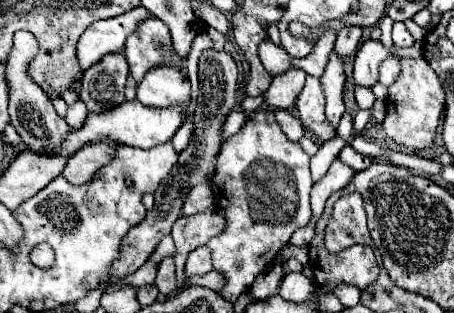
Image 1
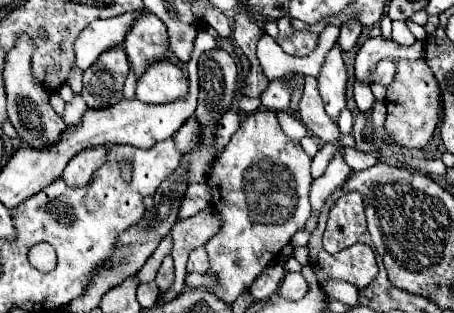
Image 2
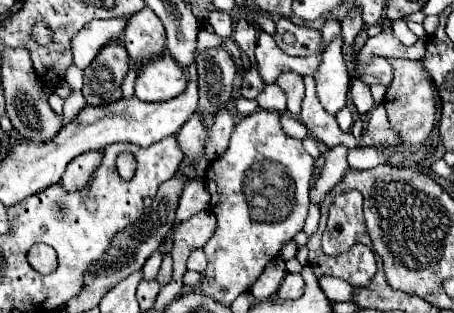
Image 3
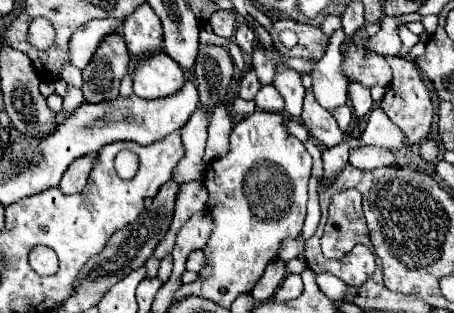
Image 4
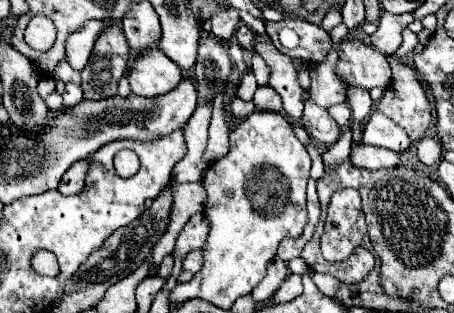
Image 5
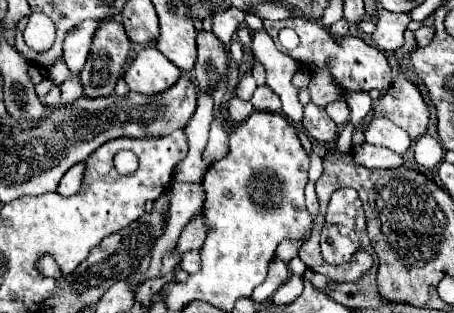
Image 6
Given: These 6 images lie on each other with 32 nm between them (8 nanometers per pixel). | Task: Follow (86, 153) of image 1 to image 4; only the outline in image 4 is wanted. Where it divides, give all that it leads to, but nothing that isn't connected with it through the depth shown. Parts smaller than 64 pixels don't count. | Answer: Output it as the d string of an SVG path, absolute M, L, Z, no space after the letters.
M86 154L86 156L76 158L74 164L70 164L62 176L62 182L60 182L62 192L68 192L68 194L80 192L86 186L86 180L88 180L96 162L98 162L96 154Z

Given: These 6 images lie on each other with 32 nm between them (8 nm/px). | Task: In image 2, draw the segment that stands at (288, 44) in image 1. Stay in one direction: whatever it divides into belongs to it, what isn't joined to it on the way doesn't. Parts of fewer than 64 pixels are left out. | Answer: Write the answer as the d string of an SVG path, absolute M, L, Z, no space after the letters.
M280 18L277 21L277 27L279 31L277 43L290 56L308 56L318 44L318 36L316 34L312 34L312 32L292 32L290 22L284 20L284 18Z

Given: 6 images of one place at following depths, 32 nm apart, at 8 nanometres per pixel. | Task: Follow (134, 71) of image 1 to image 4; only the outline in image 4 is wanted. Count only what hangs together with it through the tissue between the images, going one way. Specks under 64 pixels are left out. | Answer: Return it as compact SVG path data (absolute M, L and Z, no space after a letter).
M142 4L136 12L132 12L132 16L124 18L122 36L126 40L130 56L134 56L136 60L160 52L164 42L164 30L160 18L148 4Z

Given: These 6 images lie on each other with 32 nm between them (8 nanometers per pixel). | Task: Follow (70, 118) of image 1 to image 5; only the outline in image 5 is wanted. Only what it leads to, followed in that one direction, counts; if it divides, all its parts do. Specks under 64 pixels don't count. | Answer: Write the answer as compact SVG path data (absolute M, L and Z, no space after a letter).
M66 84L66 92L62 98L64 98L64 110L70 110L82 100L82 88L76 84Z

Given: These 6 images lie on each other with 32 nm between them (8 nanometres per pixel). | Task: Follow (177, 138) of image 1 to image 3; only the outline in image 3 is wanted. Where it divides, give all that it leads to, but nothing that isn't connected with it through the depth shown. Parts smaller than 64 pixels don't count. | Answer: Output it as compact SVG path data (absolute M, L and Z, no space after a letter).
M194 114L176 134L180 150L184 152L186 160L192 160L196 156L200 156L204 152L204 144L206 144L206 128L204 122L200 120L198 114Z

